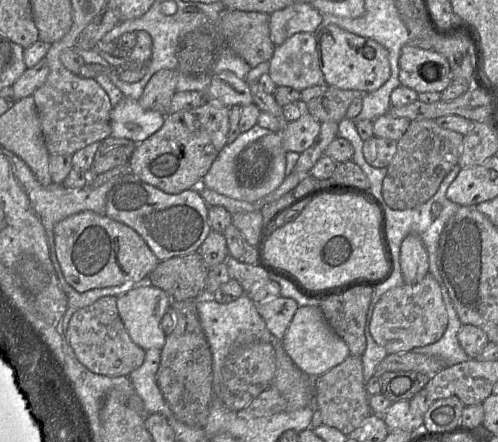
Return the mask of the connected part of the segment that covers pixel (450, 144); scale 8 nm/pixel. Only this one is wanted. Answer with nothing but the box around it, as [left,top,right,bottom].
[382,119,464,210]

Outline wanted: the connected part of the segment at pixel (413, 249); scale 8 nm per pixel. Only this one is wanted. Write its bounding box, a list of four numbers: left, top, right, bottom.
[400,234,429,284]

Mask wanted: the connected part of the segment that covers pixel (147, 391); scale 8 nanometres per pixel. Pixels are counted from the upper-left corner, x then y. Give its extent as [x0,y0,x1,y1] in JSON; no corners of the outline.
[129,348,174,417]

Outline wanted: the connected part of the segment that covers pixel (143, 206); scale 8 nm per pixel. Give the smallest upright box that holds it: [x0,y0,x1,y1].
[105,173,210,261]

